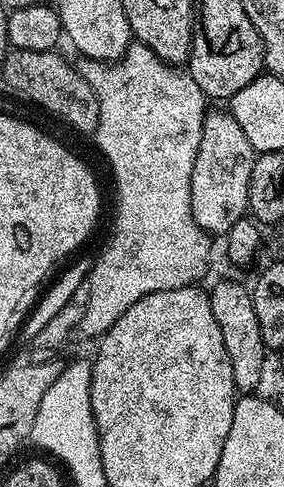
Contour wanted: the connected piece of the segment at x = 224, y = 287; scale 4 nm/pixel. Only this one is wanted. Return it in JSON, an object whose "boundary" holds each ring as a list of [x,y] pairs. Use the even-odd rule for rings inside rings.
{"boundary":[[[222,280],[208,295],[212,302],[212,314],[220,326],[220,335],[224,338],[224,350],[228,350],[228,362],[232,362],[234,387],[239,393],[250,394],[262,380],[262,371],[266,368],[268,349],[260,334],[260,321],[256,318],[254,293],[238,280]]]}

